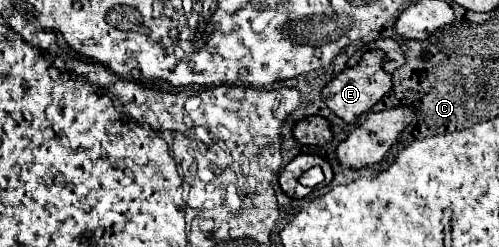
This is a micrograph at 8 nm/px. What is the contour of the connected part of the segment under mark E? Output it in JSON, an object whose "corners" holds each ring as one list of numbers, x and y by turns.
{"corners":[[370,50,363,54,361,62,345,68,341,74,337,74,325,88,323,88,323,100,331,112,335,112,343,122,355,124,359,122,359,116,367,114,373,104,377,104,389,90,391,90,391,76,383,72,381,62,385,53,380,50]]}

